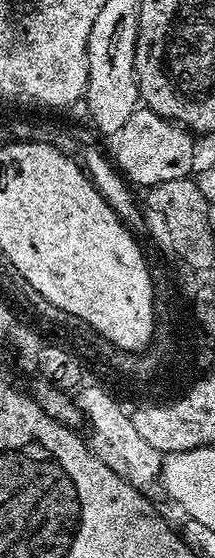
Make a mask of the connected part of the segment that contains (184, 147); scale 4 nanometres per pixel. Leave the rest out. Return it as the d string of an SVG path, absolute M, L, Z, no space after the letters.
M142 105L134 110L132 117L128 117L128 121L124 121L124 125L120 125L120 129L113 135L112 159L117 170L131 184L139 183L142 189L149 189L161 182L191 174L190 170L194 167L194 142L195 136L186 128L169 123L167 119Z

